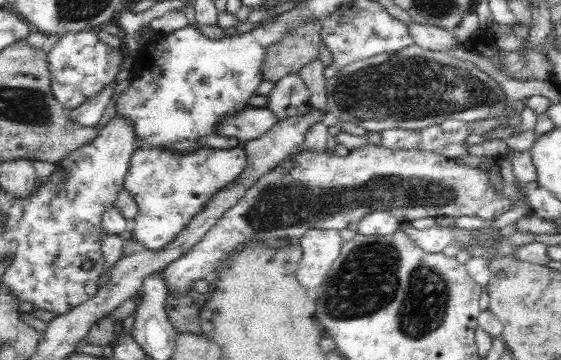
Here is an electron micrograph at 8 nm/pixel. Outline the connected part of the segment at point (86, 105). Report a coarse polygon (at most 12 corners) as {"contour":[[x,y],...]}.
{"contour":[[111,81],[69,117],[83,127],[95,127],[107,110],[118,81]]}

